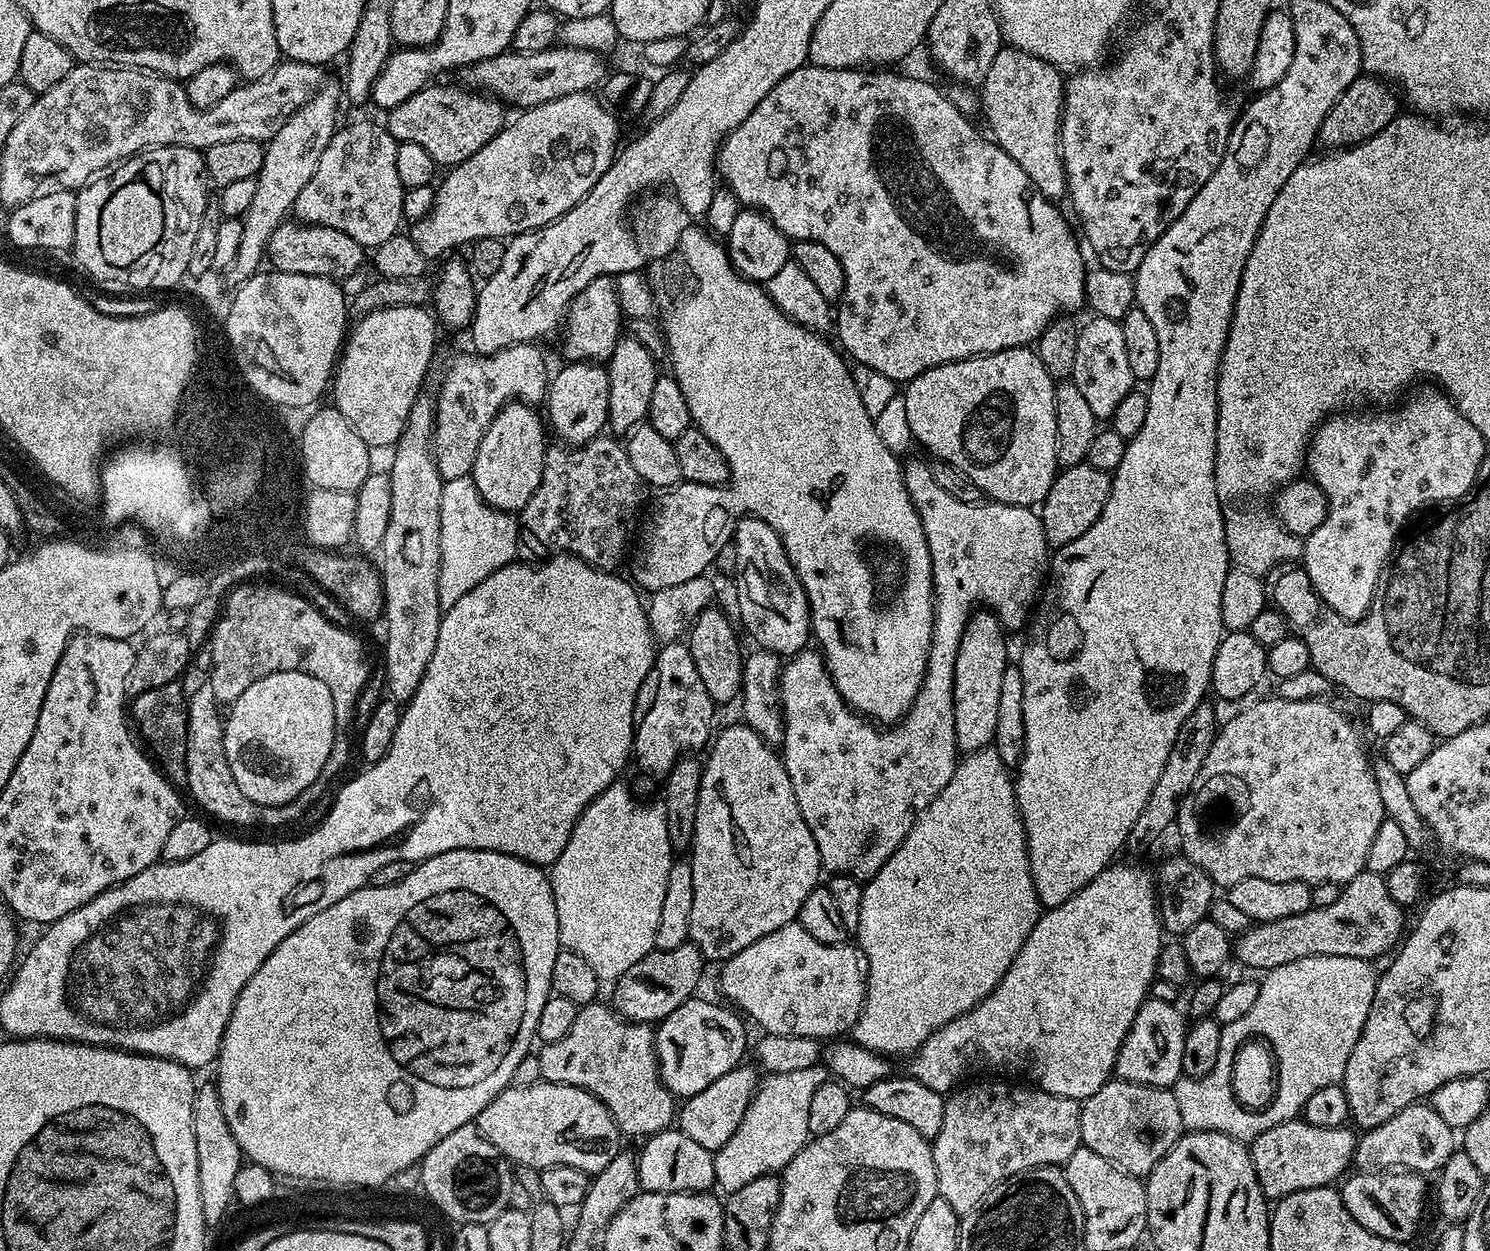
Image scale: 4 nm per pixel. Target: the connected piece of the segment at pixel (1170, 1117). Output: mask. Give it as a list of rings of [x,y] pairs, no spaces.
[[[1119,1078],[1108,1080],[1082,1101],[1080,1125],[1083,1147],[1102,1154],[1102,1158],[1137,1178],[1147,1177],[1186,1131],[1182,1114],[1178,1114],[1178,1098],[1174,1098],[1171,1088],[1155,1088]]]

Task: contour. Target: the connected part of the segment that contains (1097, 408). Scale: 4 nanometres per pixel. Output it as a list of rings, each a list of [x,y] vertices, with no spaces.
[[[1093,315],[1093,320],[1081,323],[1078,328],[1078,354],[1074,358],[1074,370],[1070,383],[1078,386],[1097,421],[1111,421],[1114,410],[1122,403],[1126,394],[1134,391],[1137,383],[1130,374],[1130,361],[1126,355],[1126,345],[1119,320]]]

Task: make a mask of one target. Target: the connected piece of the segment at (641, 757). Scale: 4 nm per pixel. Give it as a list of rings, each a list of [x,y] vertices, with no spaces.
[[[677,642],[675,644],[665,644],[657,651],[656,659],[654,661],[654,672],[656,676],[656,689],[652,692],[652,701],[648,704],[648,709],[644,712],[644,717],[639,717],[638,723],[634,728],[634,764],[637,764],[644,772],[649,772],[652,776],[660,776],[659,778],[667,777],[668,772],[674,766],[674,762],[679,760],[681,756],[685,755],[689,750],[696,750],[692,748],[703,749],[709,743],[710,737],[713,735],[714,727],[712,728],[712,719],[716,716],[718,711],[717,705],[710,698],[710,694],[706,694],[706,686],[702,683],[702,677],[698,674],[698,666],[694,666],[694,658],[690,654],[687,643]]]

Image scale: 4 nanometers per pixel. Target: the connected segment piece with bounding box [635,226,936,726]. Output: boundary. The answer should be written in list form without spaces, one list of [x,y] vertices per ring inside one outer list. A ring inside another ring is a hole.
[[[691,226],[688,227],[682,234],[678,250],[673,252],[670,257],[673,264],[665,263],[663,265],[664,272],[662,279],[664,280],[664,303],[661,305],[668,306],[669,324],[668,327],[663,329],[663,334],[666,342],[668,343],[667,363],[672,363],[670,368],[670,375],[676,379],[678,386],[682,390],[682,398],[686,398],[686,406],[690,406],[690,414],[692,415],[692,423],[698,430],[702,430],[702,434],[706,434],[706,438],[710,438],[710,442],[714,442],[714,446],[718,446],[718,450],[722,450],[722,458],[726,458],[728,463],[728,481],[723,486],[714,484],[689,484],[681,482],[675,488],[667,489],[663,493],[664,496],[660,500],[660,505],[656,508],[656,513],[652,516],[652,521],[648,524],[648,529],[644,532],[644,541],[640,544],[640,561],[636,564],[636,580],[635,583],[641,589],[648,588],[649,593],[657,592],[658,590],[666,590],[666,586],[678,586],[681,582],[690,582],[690,578],[698,578],[705,575],[715,565],[716,555],[718,550],[722,550],[722,546],[726,546],[733,539],[736,531],[736,523],[743,520],[745,516],[753,516],[762,522],[766,522],[766,526],[770,526],[770,530],[774,530],[774,534],[778,534],[778,538],[782,542],[782,546],[786,550],[786,554],[790,558],[790,562],[794,566],[794,570],[798,574],[798,578],[802,582],[802,586],[808,595],[808,605],[812,611],[812,636],[817,640],[819,651],[822,653],[824,663],[828,666],[828,672],[832,676],[832,680],[836,683],[838,694],[848,703],[849,708],[853,712],[860,713],[861,716],[875,722],[880,726],[891,726],[903,720],[905,714],[910,710],[910,706],[914,702],[914,698],[920,689],[920,683],[924,681],[924,672],[928,668],[928,655],[930,654],[930,646],[932,645],[932,627],[934,626],[934,610],[936,609],[936,601],[932,594],[932,559],[930,558],[930,546],[926,542],[926,534],[922,530],[922,522],[918,518],[918,510],[914,510],[914,502],[910,502],[910,494],[906,490],[906,482],[904,481],[904,470],[901,461],[896,461],[894,453],[888,449],[886,441],[880,437],[880,432],[876,429],[877,421],[872,419],[870,414],[866,414],[866,409],[862,404],[858,394],[858,389],[855,386],[854,378],[852,377],[852,368],[849,361],[842,355],[841,349],[837,347],[831,339],[823,340],[820,337],[819,331],[805,328],[803,324],[799,324],[797,320],[791,320],[784,311],[777,306],[768,296],[767,291],[757,281],[747,280],[744,276],[736,271],[736,266],[733,257],[730,255],[729,249],[707,227]]]

